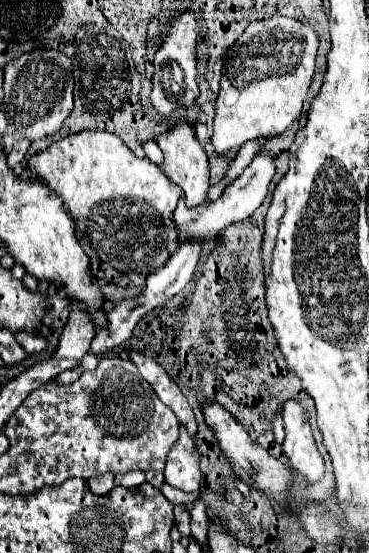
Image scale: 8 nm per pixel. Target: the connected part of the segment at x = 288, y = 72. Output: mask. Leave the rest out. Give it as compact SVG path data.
M267 17L253 21L233 43L223 65L221 91L215 101L213 147L217 153L239 149L243 143L279 135L301 117L303 101L315 73L319 39L297 19Z

